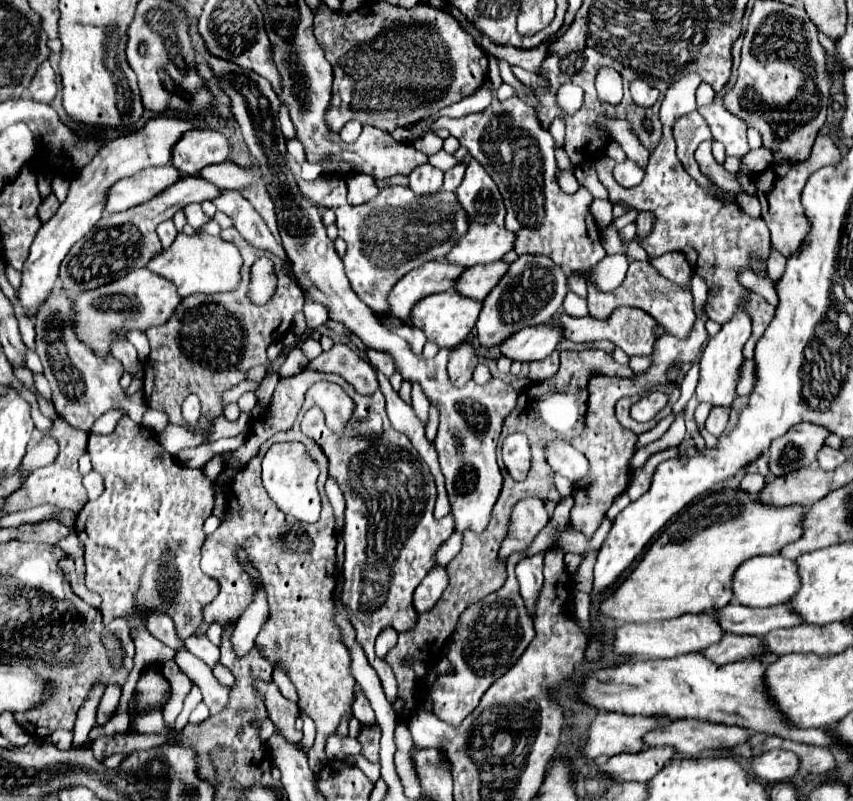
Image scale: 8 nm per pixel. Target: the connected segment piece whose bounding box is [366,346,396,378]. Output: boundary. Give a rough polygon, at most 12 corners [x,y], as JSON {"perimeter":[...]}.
{"perimeter":[[366,346],[366,360],[388,378],[396,370],[394,358],[384,350]]}

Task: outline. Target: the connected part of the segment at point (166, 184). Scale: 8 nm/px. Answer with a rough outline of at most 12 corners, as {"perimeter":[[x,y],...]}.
{"perimeter":[[172,164],[112,186],[110,214],[148,202],[180,180]]}

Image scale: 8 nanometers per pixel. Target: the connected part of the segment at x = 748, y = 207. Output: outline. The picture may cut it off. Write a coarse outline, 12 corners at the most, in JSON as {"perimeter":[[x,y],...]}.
{"perimeter":[[740,194],[736,202],[750,216],[760,216],[760,202],[756,196]]}

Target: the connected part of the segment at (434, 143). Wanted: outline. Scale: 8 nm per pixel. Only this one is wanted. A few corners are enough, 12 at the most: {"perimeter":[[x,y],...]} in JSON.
{"perimeter":[[434,132],[412,142],[430,156],[443,148],[443,140]]}

